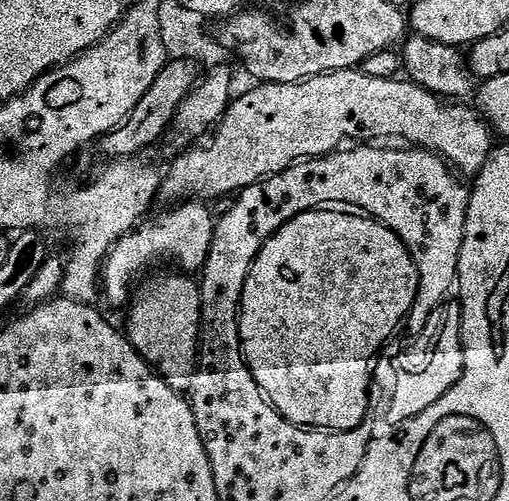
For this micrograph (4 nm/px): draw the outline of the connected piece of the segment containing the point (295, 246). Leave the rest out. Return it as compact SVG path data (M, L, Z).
M306 215L306 219L298 219L298 223L290 223L290 227L286 227L278 239L270 239L260 249L248 273L248 281L244 281L242 309L238 312L245 356L253 366L262 394L289 423L295 423L297 427L320 431L351 431L367 422L374 358L381 353L382 346L393 337L398 326L401 323L403 326L407 320L418 296L419 286L418 278L414 276L414 267L410 267L410 259L406 259L406 251L398 247L398 239L394 239L390 231L382 231L382 227L374 227L374 223L362 223L362 219L346 219L346 215Z

